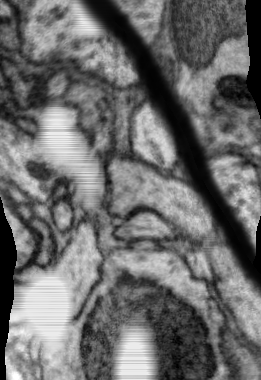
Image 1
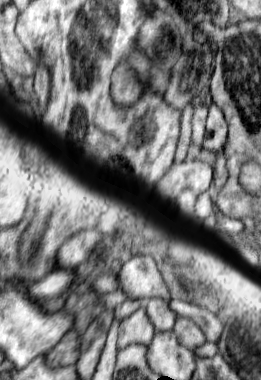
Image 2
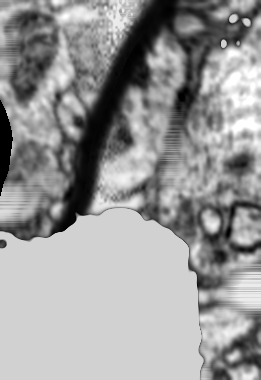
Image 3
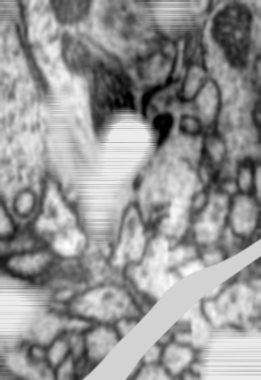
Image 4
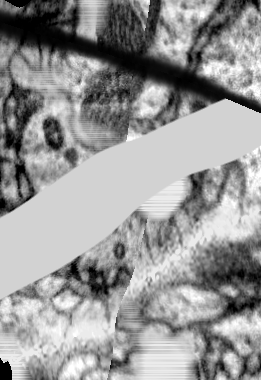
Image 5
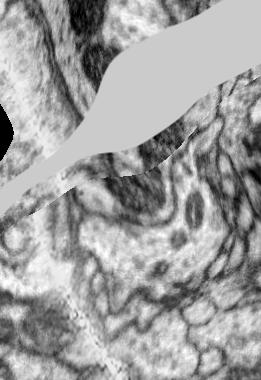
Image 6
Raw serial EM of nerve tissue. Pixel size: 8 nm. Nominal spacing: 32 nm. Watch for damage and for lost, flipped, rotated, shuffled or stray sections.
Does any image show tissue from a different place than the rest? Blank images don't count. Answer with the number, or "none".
1

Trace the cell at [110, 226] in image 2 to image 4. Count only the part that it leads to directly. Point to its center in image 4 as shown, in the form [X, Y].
[55, 229]

